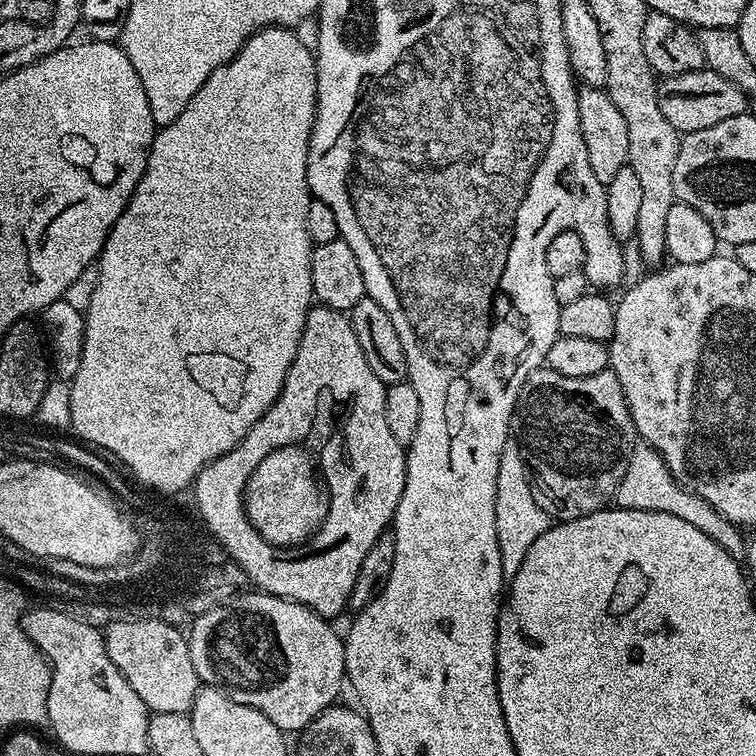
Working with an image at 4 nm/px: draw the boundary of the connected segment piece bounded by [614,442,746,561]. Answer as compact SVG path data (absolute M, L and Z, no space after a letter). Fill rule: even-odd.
M637 443L636 449L630 454L630 466L626 466L626 474L622 474L622 482L616 491L614 504L618 508L658 510L662 514L675 514L677 518L690 522L690 526L698 526L698 530L702 530L702 534L710 534L710 538L714 538L714 542L718 542L718 546L722 546L722 550L726 550L726 554L743 561L745 533L737 524L715 512L710 506L710 502L706 502L696 493L683 488L672 477L660 454L646 443Z

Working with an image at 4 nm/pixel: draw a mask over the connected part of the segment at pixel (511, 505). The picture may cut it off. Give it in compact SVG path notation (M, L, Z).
M509 438L498 462L498 482L494 494L494 526L498 530L498 550L502 554L502 570L505 577L510 578L518 574L518 566L522 566L530 546L534 546L535 540L540 535L546 534L550 526L548 511L544 509L541 497L534 491L521 441L516 438Z

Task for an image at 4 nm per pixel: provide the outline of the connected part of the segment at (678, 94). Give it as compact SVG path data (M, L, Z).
M708 67L696 72L687 72L677 76L665 76L657 83L658 110L666 117L666 122L683 134L694 130L706 130L706 126L718 126L718 122L726 122L726 118L742 116L748 112L748 100L722 74L712 72Z

